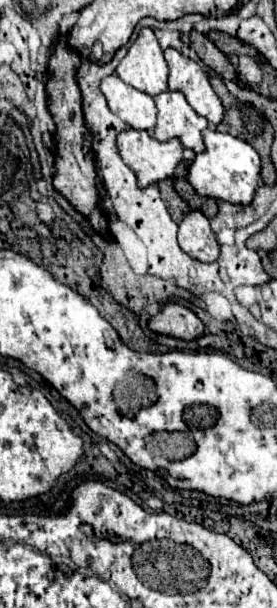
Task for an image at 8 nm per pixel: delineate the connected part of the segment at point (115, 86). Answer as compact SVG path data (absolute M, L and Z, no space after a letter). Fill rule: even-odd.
M115 73L101 81L101 91L107 97L109 109L133 129L153 131L157 107L151 95L137 91L135 87L121 81Z

